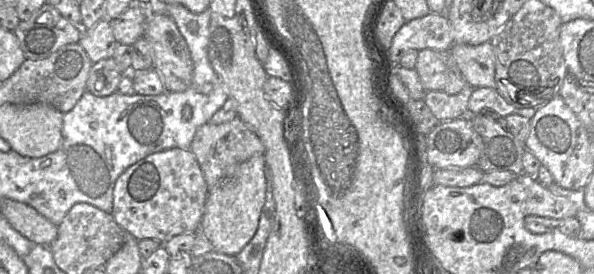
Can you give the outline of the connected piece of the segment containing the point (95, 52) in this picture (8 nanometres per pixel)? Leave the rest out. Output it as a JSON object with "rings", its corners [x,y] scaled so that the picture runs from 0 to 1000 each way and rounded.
{"rings":[[[170,73],[157,102],[140,109],[133,161],[157,230],[187,212],[200,157],[192,135],[187,73]]]}

